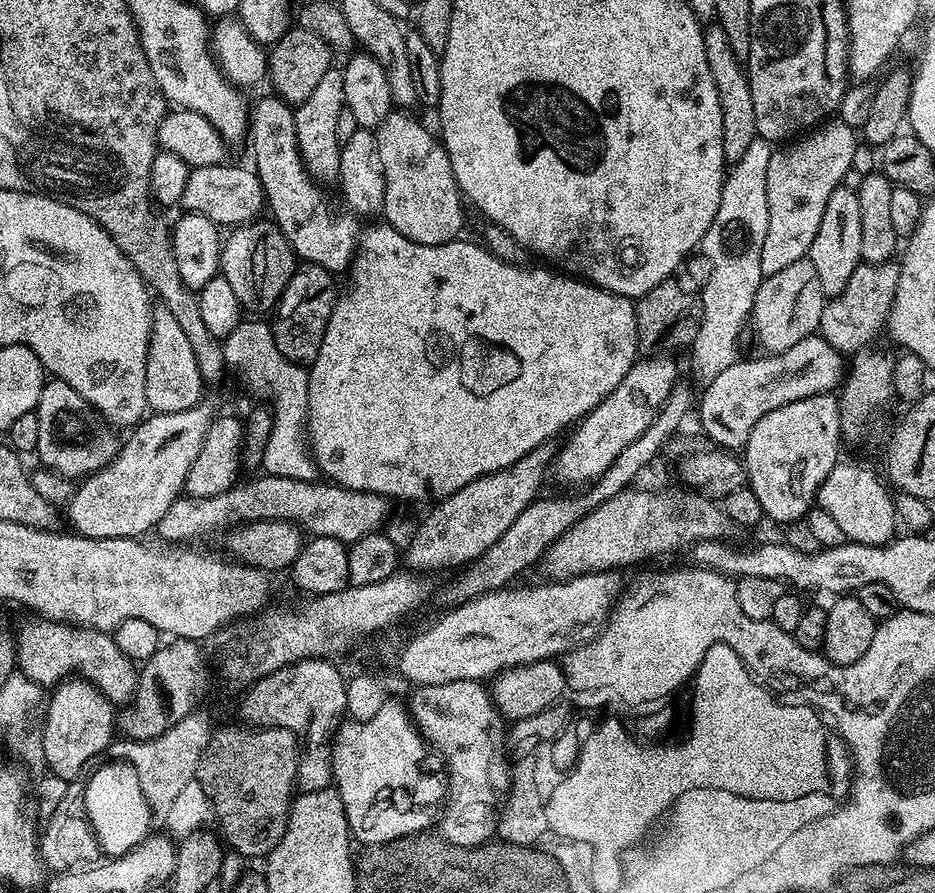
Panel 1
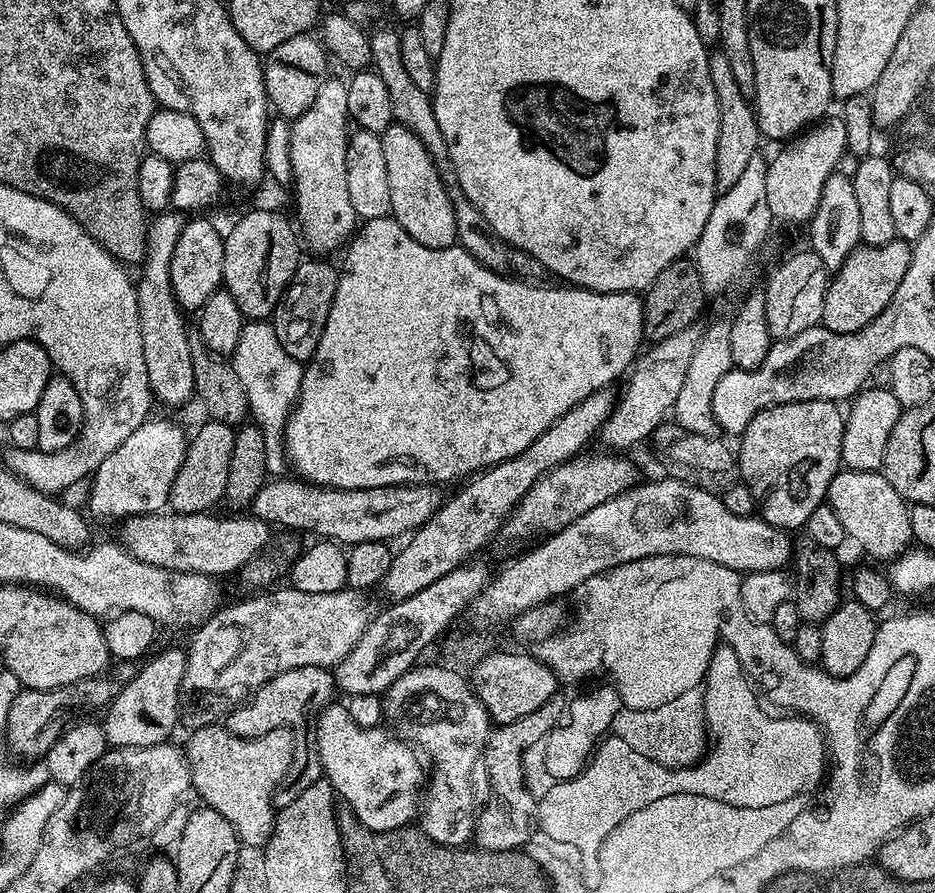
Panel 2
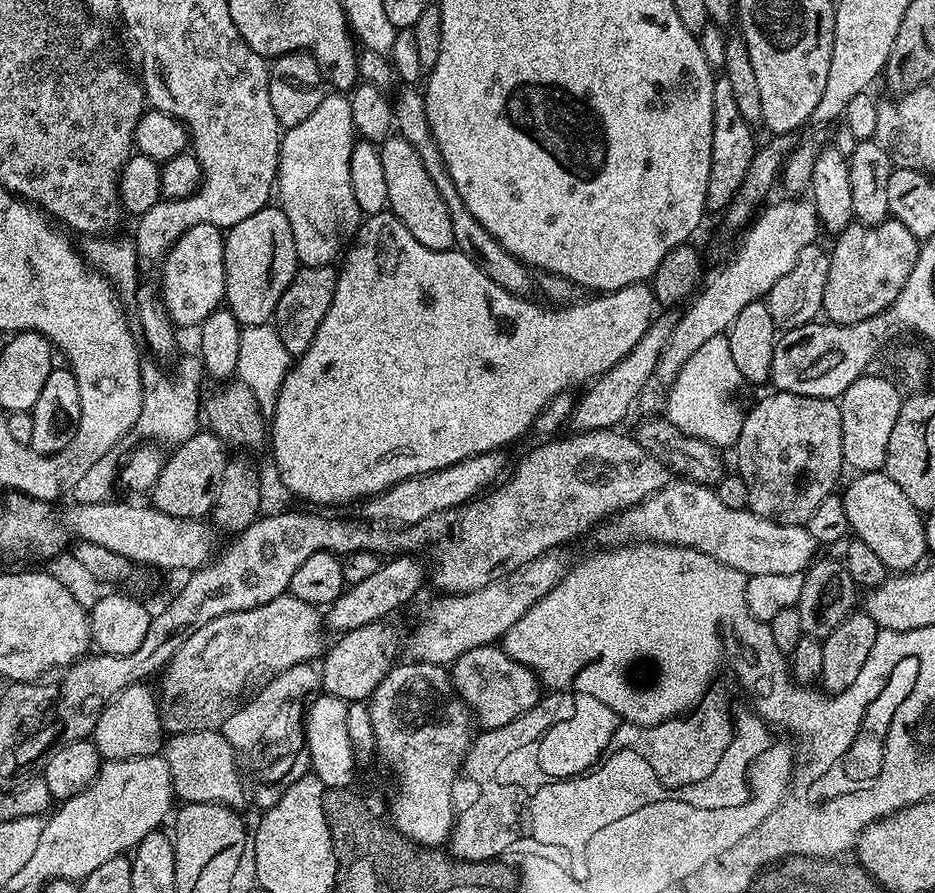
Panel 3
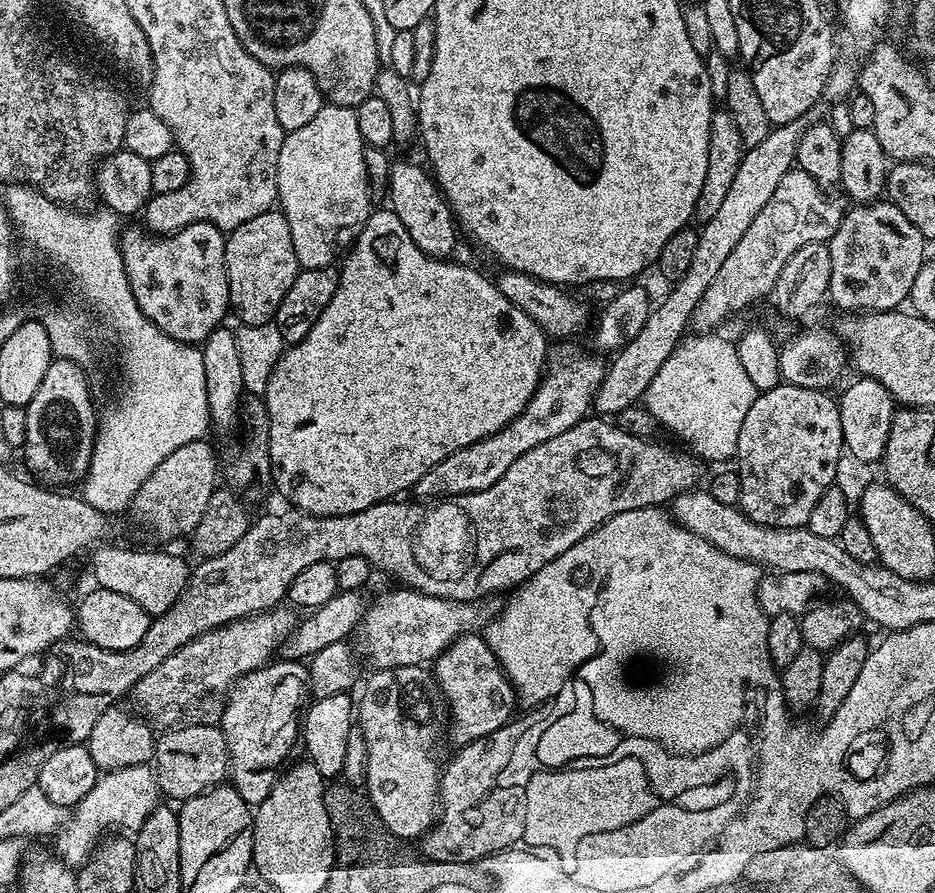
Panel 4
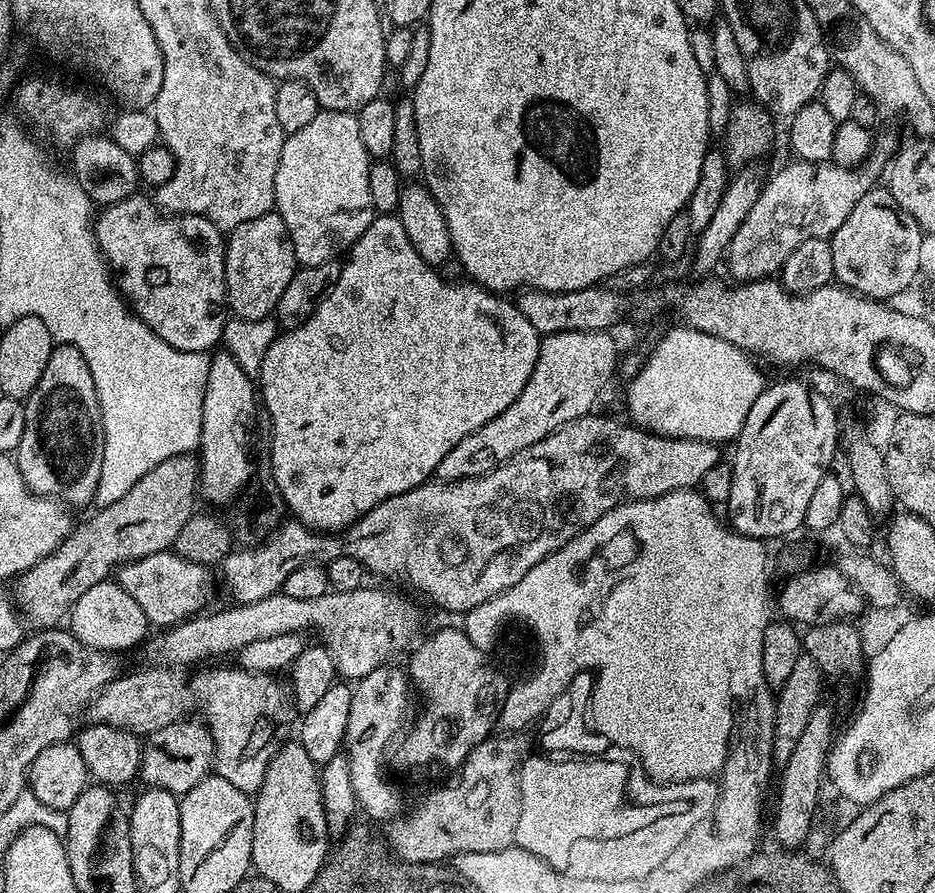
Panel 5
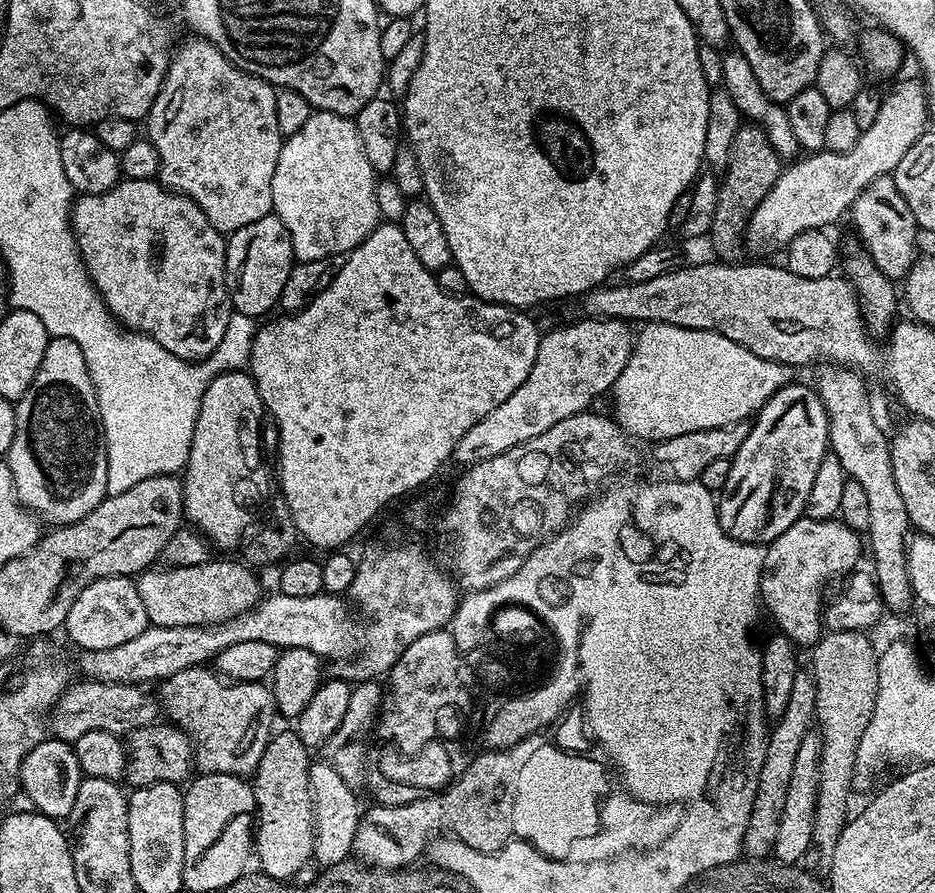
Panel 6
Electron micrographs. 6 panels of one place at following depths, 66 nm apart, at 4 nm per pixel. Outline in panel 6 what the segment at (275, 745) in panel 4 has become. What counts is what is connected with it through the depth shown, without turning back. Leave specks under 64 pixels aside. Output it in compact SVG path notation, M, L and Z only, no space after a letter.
M197 666L178 670L168 680L159 681L160 696L158 704L169 721L181 728L192 741L194 764L201 773L217 772L218 774L234 774L247 777L255 773L258 762L266 750L268 740L274 735L272 719L278 713L272 689L267 683L238 684L221 678L211 667Z

